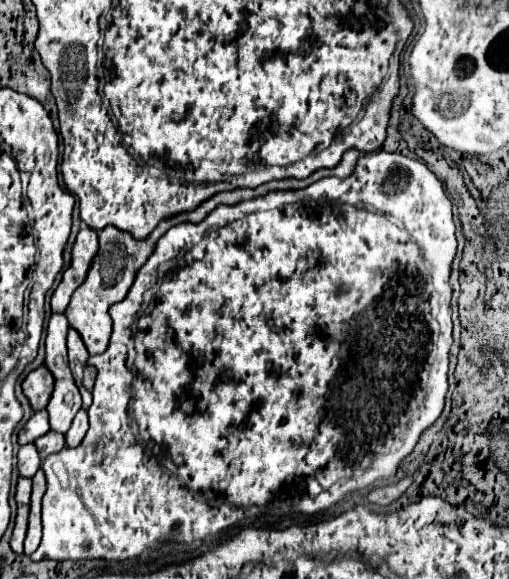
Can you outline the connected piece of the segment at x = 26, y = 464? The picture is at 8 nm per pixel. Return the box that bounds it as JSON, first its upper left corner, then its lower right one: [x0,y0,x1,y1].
[18,443,40,479]

